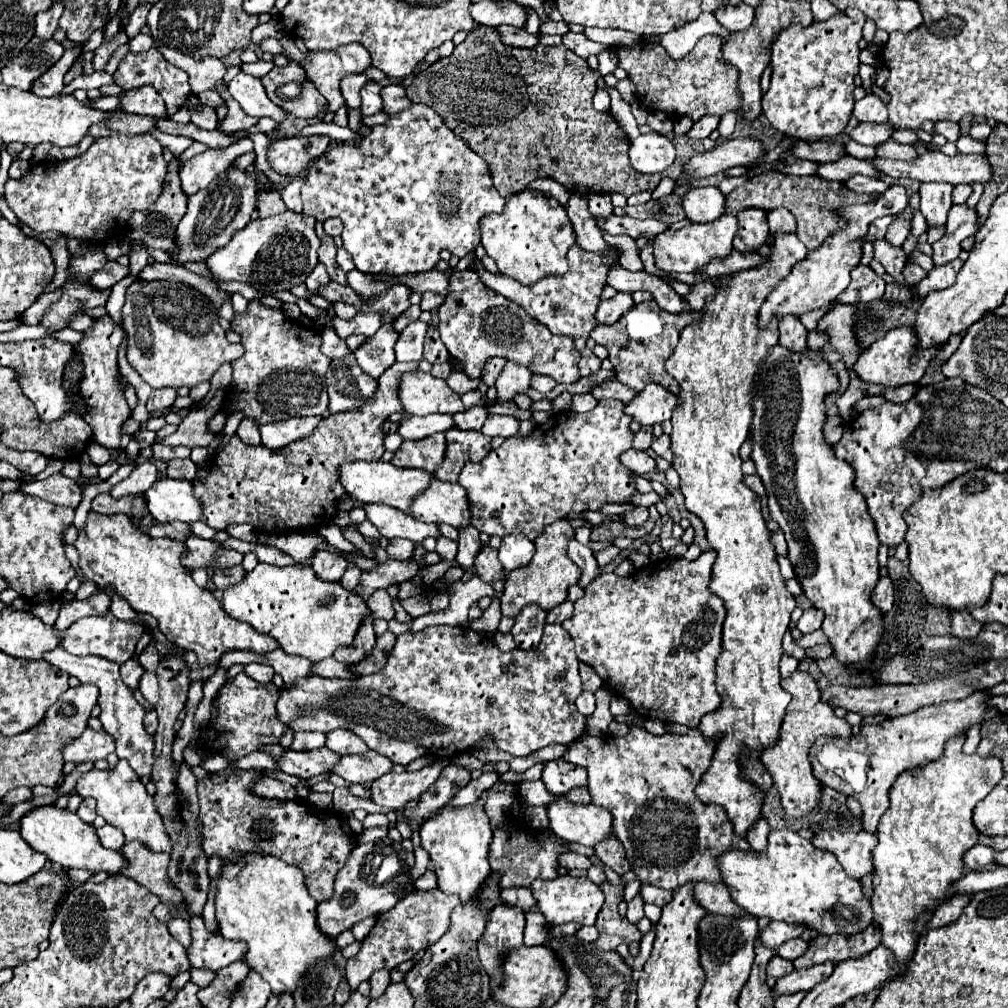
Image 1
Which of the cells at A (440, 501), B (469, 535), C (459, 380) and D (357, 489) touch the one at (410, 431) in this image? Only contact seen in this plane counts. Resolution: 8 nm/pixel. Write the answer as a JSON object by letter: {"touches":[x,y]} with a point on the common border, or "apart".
{"A":"apart","B":"apart","C":"apart","D":"apart"}

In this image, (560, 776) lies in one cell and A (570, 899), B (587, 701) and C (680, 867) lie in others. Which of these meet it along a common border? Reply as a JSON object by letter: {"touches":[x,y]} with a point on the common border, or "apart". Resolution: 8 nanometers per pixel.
{"A":"apart","B":"apart","C":{"touches":[578,765]}}

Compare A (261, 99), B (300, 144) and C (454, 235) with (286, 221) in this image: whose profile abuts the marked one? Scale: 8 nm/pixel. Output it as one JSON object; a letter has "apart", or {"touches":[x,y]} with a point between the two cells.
{"A":"apart","B":"apart","C":{"touches":[309,215]}}

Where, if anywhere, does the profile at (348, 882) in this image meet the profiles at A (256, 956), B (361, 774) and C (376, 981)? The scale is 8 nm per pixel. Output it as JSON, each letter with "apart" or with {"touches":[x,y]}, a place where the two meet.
{"A":{"touches":[319,924]},"B":"apart","C":"apart"}

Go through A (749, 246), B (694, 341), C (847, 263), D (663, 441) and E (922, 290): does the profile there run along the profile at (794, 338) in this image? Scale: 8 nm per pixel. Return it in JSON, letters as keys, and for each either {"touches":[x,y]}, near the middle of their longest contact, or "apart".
{"A":"apart","B":{"touches":[777,331]},"C":{"touches":[789,315]},"D":"apart","E":"apart"}

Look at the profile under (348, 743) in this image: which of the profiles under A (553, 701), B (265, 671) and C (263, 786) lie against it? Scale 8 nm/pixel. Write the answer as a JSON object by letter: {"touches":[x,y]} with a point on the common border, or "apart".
{"A":{"touches":[353,732]},"B":"apart","C":"apart"}

